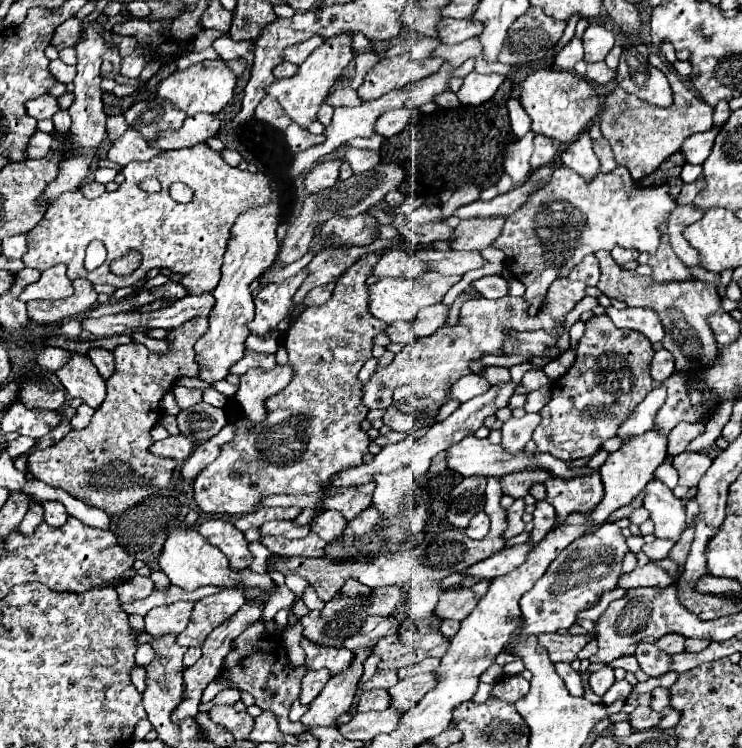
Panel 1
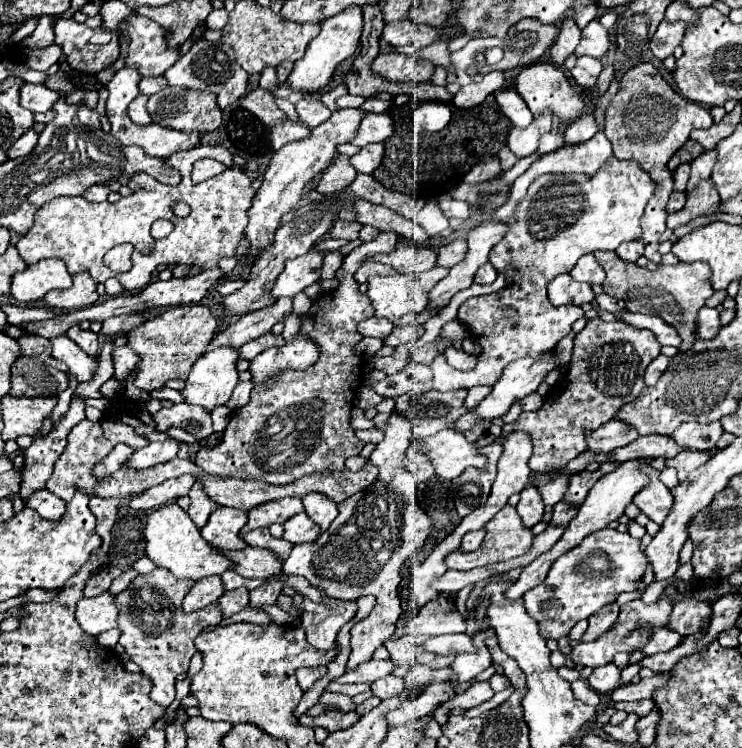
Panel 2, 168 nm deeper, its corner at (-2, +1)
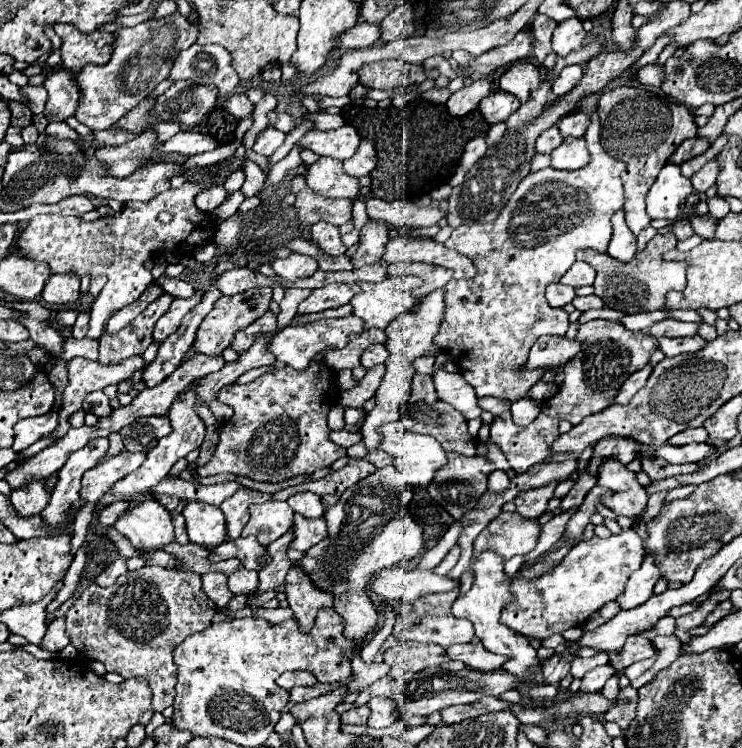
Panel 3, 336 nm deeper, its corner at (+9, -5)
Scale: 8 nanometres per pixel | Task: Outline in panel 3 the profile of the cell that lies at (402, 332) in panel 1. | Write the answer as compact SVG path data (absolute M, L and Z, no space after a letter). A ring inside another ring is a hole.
M355 315L343 317L343 319L323 319L323 321L313 321L303 327L285 327L277 331L277 335L269 343L269 353L273 353L277 359L287 363L293 369L305 369L313 355L317 355L323 349L341 349L349 343L349 335L361 333L363 331L363 321Z

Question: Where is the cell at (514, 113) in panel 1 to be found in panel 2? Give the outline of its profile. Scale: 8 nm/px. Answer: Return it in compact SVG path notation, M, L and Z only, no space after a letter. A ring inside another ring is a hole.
M506 89L506 91L498 91L496 93L496 103L500 105L500 111L518 127L526 127L534 117L528 109L528 105L524 105L524 99L514 91L514 89Z

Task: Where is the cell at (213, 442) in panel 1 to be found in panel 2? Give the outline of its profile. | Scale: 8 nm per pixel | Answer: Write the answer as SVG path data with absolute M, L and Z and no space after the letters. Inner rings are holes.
M182 475L178 479L170 479L158 487L152 487L148 491L144 491L142 495L130 499L128 507L136 509L136 511L148 511L148 509L156 509L160 505L166 505L166 503L172 503L176 497L182 497L182 495L188 495L190 487L192 487L194 479L192 475Z

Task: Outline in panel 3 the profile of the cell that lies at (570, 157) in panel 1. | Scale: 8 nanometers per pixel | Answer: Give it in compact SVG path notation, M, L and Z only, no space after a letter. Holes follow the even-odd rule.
M573 113L559 121L559 131L563 137L583 137L587 125L589 125L589 119L585 113Z

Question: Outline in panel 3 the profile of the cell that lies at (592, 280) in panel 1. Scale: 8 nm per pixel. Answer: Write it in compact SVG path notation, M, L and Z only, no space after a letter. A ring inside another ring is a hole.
M575 261L573 267L561 277L561 283L571 285L571 287L579 287L579 285L593 285L595 281L595 271L589 263L585 261Z

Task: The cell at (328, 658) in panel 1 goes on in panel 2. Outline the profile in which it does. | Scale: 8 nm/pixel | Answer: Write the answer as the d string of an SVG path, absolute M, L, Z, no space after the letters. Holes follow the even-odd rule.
M324 597L322 603L314 603L310 599L304 599L302 603L302 617L300 625L306 631L308 643L312 643L316 649L330 651L336 645L336 635L344 623L348 623L356 611L356 601L340 601Z

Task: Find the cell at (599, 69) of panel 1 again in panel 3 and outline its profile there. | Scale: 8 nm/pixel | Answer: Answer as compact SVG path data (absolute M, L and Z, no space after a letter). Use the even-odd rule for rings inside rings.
M569 65L565 69L561 69L561 73L557 75L557 79L553 81L553 95L565 95L569 93L583 77L583 67L581 65Z

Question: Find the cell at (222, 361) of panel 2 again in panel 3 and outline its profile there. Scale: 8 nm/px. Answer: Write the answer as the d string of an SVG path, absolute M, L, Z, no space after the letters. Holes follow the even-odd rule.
M195 387L183 391L181 397L179 397L177 401L173 401L167 417L169 417L169 421L171 421L171 425L173 425L173 431L171 431L167 437L159 439L157 447L147 453L145 463L143 463L137 471L129 473L125 479L121 479L117 485L113 485L111 491L109 491L107 495L103 495L103 499L97 503L97 507L109 505L109 503L121 501L121 499L123 499L123 501L135 501L135 497L145 495L151 487L155 487L157 481L161 481L161 479L171 471L171 467L177 463L177 459L185 457L189 451L193 451L195 447L199 447L199 445L203 443L205 423L203 423L201 417L197 415L197 389L195 389Z

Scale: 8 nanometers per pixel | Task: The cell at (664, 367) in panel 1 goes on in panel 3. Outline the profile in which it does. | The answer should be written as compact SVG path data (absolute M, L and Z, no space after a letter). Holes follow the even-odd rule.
M647 363L643 369L635 371L635 373L623 383L621 393L617 393L615 403L629 403L631 397L633 397L641 387L645 387L645 383L647 383L647 379L649 379L649 375L651 375L651 369L653 369L653 367Z

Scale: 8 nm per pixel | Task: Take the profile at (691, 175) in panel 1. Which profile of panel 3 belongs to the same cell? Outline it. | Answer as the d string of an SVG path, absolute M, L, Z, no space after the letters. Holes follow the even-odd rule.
M665 165L655 179L653 187L647 195L647 213L651 219L669 219L673 221L679 211L681 203L693 193L691 181L681 175L679 165Z

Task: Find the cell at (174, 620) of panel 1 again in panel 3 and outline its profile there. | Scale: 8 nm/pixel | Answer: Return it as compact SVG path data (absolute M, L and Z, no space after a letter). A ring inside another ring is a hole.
M207 573L207 575L203 575L203 591L221 609L233 597L231 591L227 589L227 575L221 575L221 573Z

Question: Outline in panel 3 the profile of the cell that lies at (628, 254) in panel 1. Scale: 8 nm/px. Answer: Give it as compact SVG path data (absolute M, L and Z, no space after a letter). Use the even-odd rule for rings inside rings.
M617 211L617 215L613 215L613 237L607 253L617 261L627 263L635 257L635 251L637 251L637 241L625 223L623 211Z

